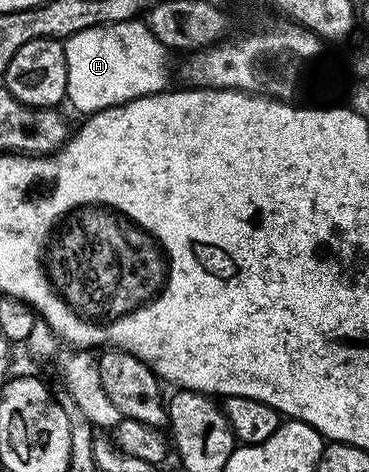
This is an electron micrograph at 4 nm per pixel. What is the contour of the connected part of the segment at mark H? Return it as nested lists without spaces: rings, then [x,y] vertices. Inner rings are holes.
[[[141,19],[82,30],[64,43],[68,82],[66,97],[82,114],[93,114],[140,97],[165,91],[168,50]]]

